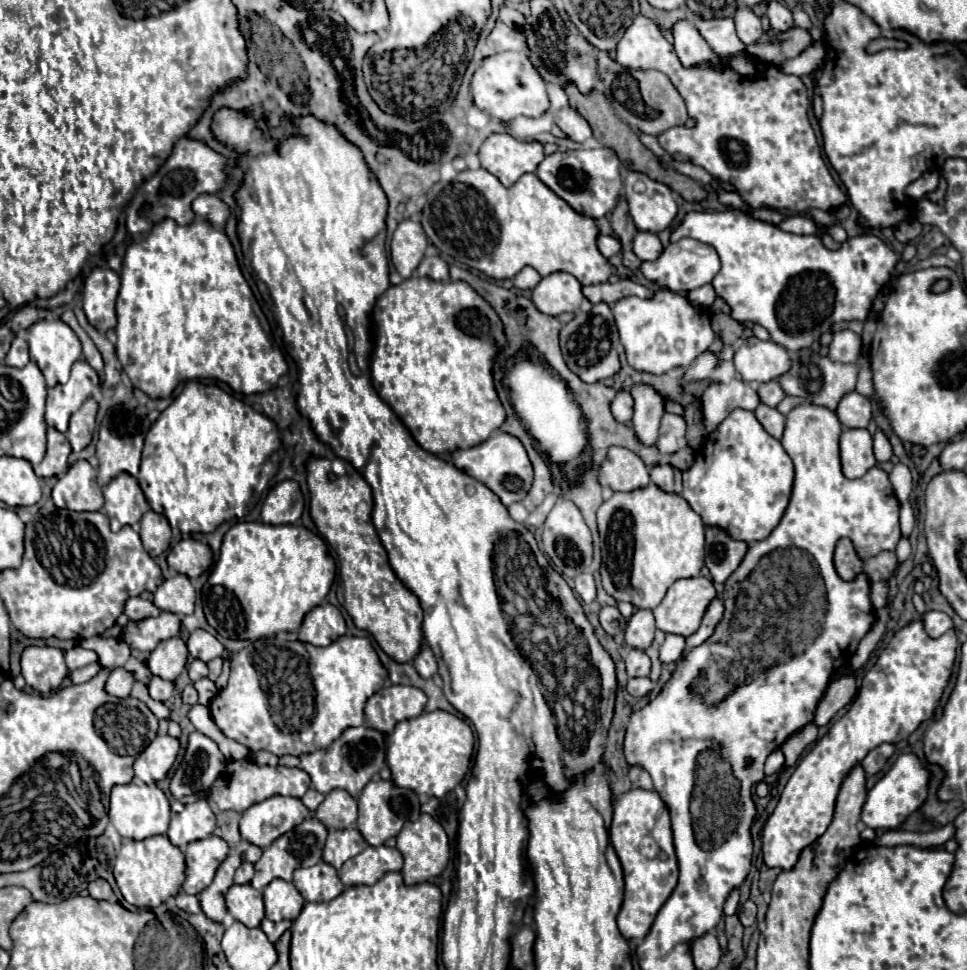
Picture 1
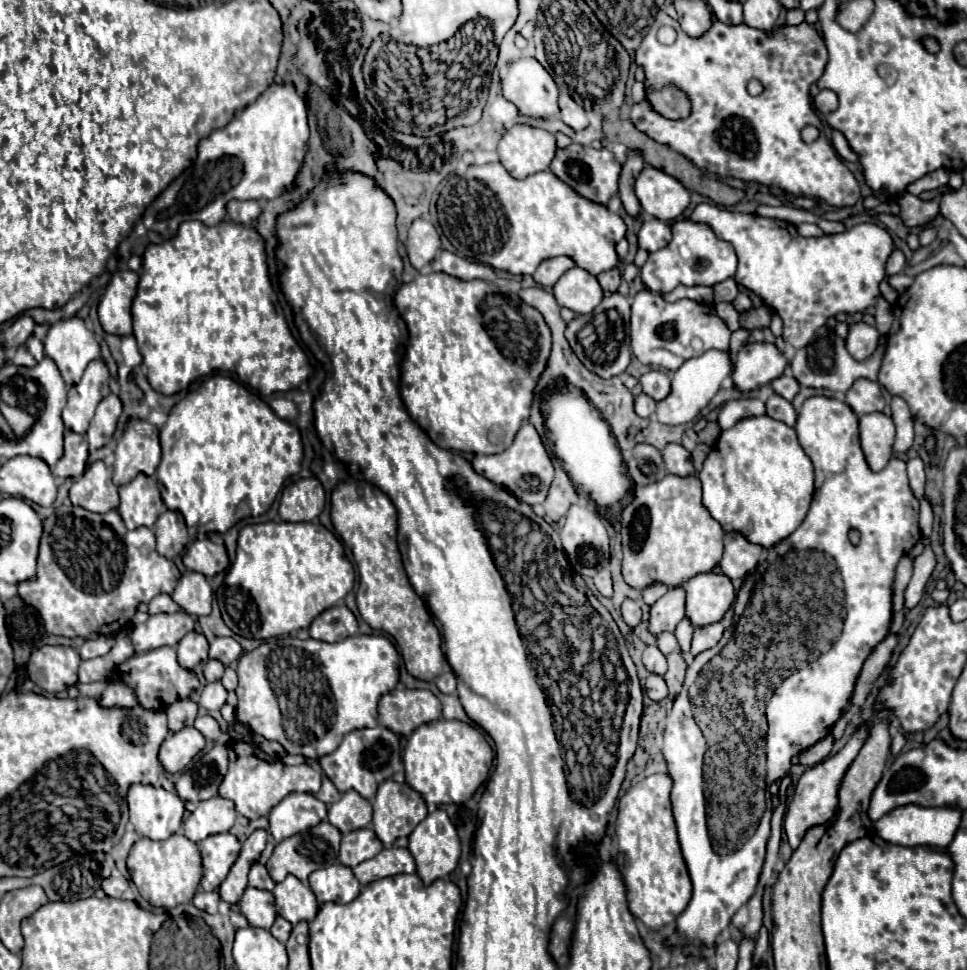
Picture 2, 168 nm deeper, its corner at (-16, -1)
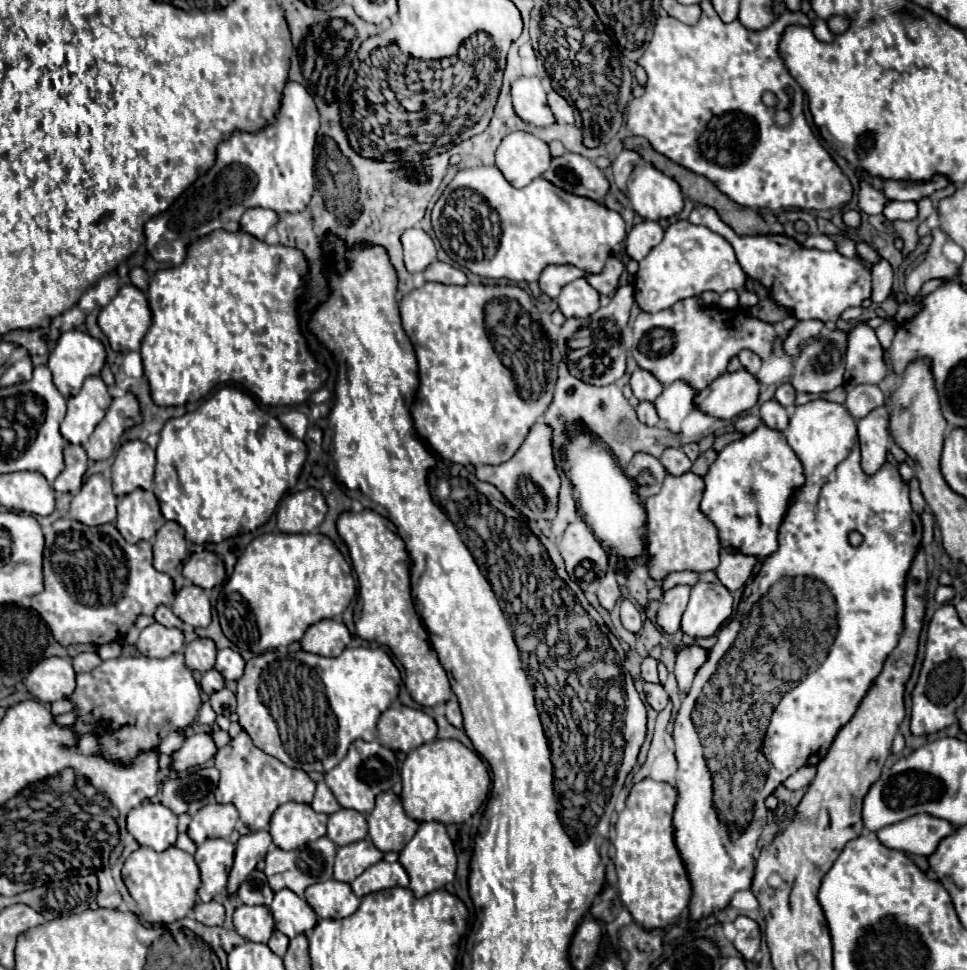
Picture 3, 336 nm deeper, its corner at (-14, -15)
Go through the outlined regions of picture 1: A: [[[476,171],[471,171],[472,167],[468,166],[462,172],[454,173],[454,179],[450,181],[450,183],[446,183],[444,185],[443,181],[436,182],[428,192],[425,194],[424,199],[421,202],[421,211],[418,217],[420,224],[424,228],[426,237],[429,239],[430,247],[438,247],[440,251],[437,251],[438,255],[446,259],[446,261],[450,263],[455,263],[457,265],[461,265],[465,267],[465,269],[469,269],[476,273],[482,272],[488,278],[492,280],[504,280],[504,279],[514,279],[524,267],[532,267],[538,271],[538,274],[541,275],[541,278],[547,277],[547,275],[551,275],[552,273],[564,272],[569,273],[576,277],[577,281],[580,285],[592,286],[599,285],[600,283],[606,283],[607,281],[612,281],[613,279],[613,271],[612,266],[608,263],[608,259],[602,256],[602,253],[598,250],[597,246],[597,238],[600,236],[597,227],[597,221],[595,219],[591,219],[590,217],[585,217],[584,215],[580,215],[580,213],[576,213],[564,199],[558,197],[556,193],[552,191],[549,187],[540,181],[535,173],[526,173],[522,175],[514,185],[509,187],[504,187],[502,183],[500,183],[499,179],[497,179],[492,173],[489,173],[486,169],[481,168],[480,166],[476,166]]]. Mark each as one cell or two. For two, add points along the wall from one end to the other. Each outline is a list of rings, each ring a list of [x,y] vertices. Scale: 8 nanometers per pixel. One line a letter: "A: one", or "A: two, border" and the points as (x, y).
A: one

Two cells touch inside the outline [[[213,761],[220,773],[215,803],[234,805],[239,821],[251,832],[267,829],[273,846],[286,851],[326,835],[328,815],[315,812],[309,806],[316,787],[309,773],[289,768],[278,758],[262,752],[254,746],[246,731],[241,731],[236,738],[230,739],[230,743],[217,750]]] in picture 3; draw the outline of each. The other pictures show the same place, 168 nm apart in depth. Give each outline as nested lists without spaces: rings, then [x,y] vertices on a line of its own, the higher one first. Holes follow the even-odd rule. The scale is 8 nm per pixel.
[[[241,731],[236,738],[230,739],[213,758],[214,767],[219,770],[220,777],[215,792],[215,803],[232,804],[239,814],[239,821],[242,821],[251,832],[269,829],[272,814],[286,802],[299,802],[310,805],[315,794],[316,783],[311,780],[309,773],[296,768],[289,768],[274,756],[262,752],[260,748],[254,746],[250,736],[246,731]]]
[[[286,802],[272,814],[268,831],[273,846],[295,850],[326,835],[327,821],[328,815],[315,812],[308,804]]]

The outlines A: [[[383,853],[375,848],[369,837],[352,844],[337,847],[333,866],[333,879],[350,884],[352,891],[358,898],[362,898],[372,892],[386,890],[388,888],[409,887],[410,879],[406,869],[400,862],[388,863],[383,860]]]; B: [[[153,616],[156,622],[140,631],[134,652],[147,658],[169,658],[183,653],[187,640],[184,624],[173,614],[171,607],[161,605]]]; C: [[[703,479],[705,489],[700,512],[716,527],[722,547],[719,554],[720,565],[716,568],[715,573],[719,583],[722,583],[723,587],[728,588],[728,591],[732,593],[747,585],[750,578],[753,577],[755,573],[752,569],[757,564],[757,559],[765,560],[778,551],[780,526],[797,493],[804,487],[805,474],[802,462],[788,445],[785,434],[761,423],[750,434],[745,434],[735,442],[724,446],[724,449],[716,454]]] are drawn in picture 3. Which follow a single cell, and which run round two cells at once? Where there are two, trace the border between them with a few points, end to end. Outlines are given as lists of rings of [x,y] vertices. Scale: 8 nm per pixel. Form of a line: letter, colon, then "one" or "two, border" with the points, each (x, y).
A: two, border (382, 859), (370, 865), (349, 883)
B: two, border (156, 622), (168, 627), (183, 628)
C: two, border (722, 548), (734, 547), (743, 553), (753, 555), (756, 559)

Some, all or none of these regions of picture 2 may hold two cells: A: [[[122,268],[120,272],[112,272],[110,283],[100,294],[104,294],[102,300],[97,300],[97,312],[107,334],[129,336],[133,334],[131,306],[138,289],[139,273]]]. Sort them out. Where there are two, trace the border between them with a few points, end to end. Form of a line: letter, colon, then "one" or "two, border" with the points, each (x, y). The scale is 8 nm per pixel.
A: one

